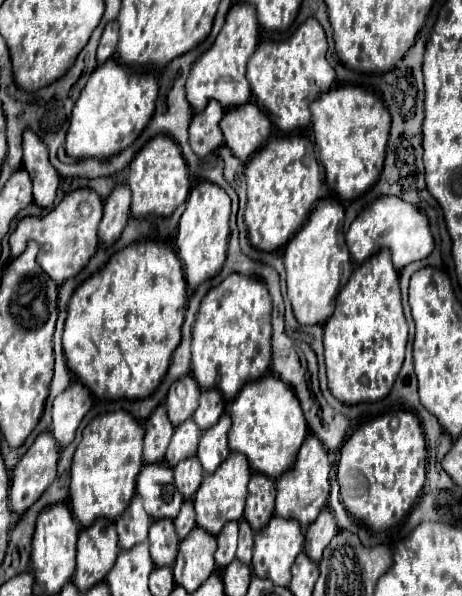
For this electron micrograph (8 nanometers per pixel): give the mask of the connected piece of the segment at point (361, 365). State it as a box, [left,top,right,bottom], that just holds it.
[323,248,407,404]

